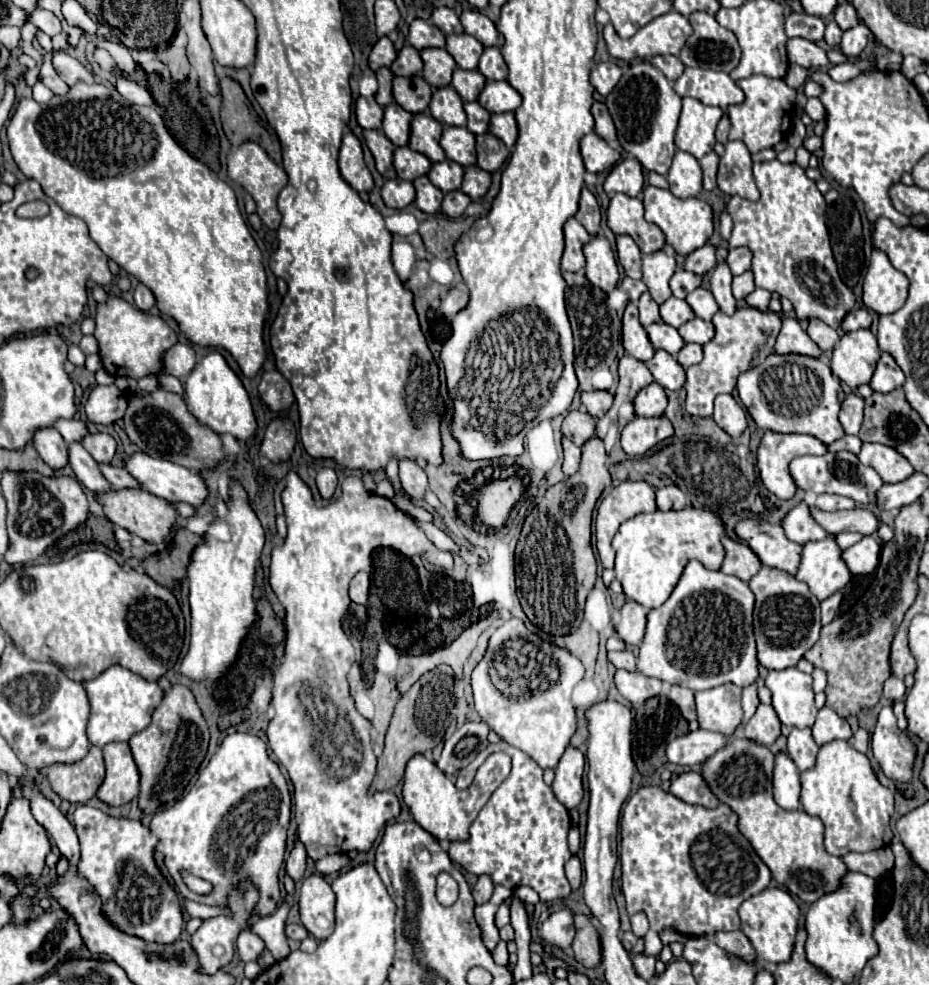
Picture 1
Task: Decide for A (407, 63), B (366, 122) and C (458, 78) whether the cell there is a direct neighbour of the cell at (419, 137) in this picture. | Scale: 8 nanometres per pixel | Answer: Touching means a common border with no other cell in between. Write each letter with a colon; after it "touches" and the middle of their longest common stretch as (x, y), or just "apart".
A: apart
B: apart
C: apart

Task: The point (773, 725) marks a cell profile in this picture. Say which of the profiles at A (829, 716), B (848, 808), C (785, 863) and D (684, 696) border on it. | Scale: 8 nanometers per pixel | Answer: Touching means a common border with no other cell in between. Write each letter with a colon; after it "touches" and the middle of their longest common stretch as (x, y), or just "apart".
A: apart
B: apart
C: touches (755, 741)
D: apart

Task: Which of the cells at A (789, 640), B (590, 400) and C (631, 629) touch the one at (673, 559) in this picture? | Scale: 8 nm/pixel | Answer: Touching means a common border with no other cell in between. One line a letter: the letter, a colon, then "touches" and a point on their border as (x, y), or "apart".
A: apart
B: apart
C: touches (637, 602)

